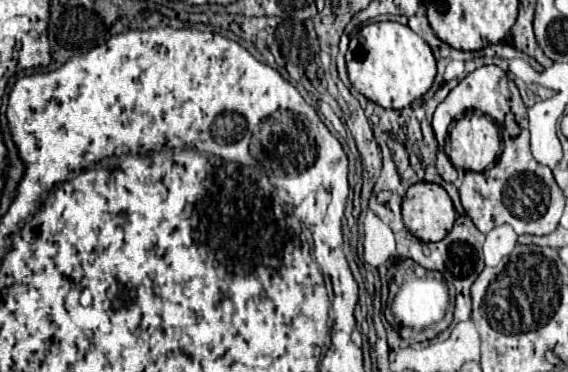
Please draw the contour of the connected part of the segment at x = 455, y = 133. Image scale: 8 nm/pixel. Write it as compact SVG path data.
M467 111L449 131L449 159L457 169L483 171L501 153L497 123L481 111Z

